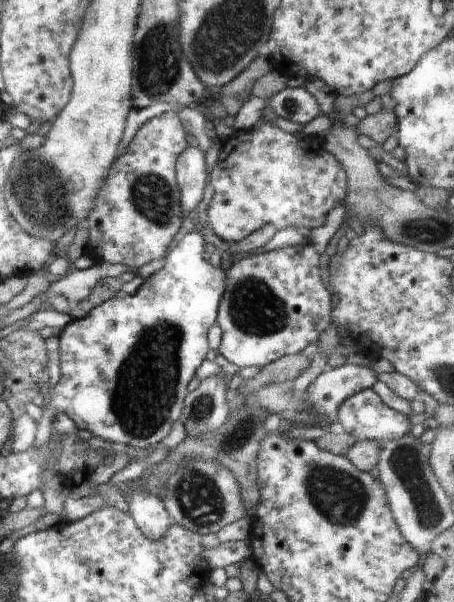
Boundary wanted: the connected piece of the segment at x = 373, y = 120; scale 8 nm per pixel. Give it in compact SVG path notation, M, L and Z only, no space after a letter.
M386 101L384 109L374 115L368 115L360 120L355 127L358 135L367 135L374 144L383 145L397 129L397 119L391 109L390 102Z

